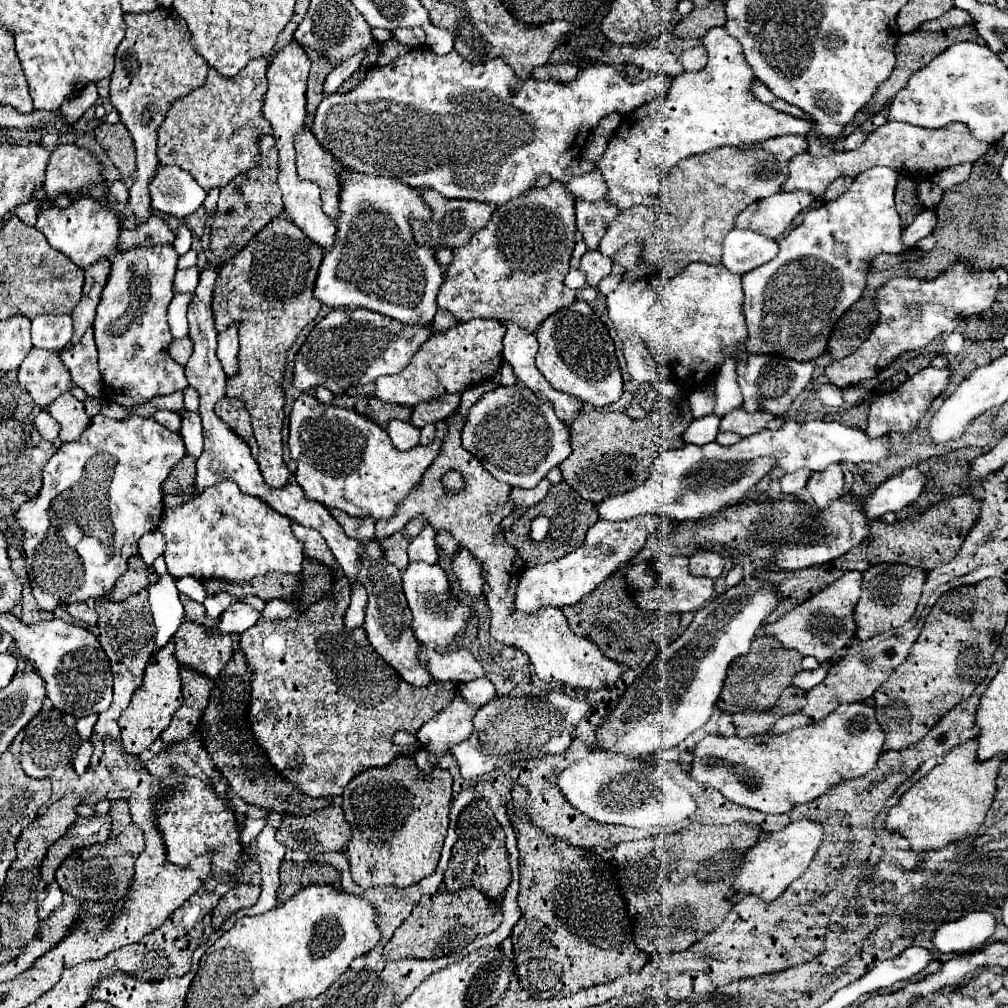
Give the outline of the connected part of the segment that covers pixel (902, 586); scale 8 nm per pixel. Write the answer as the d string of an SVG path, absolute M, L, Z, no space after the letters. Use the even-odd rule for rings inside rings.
M872 567L862 577L862 595L856 605L856 621L858 621L858 639L866 641L874 635L886 633L890 629L896 629L904 625L916 611L916 605L920 601L922 585L926 581L926 573L920 569L904 567L904 573L892 573L894 567Z

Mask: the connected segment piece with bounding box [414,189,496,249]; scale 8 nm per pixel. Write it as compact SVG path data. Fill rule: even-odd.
M420 189L424 195L424 201L432 207L432 219L426 225L414 225L414 233L418 233L418 241L426 241L436 247L462 247L474 233L478 233L494 213L492 203L480 203L480 201L466 201L466 199L448 199L432 189Z

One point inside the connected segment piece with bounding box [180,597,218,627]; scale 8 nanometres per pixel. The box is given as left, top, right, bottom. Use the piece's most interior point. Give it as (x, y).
(192, 610)

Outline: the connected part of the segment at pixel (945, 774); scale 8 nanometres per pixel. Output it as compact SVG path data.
M976 739L956 745L940 765L922 777L908 793L904 793L900 803L890 809L886 829L904 835L914 851L942 849L968 835L976 835L996 795L998 767L1006 759L998 753L990 761L980 763L976 759L976 749Z

